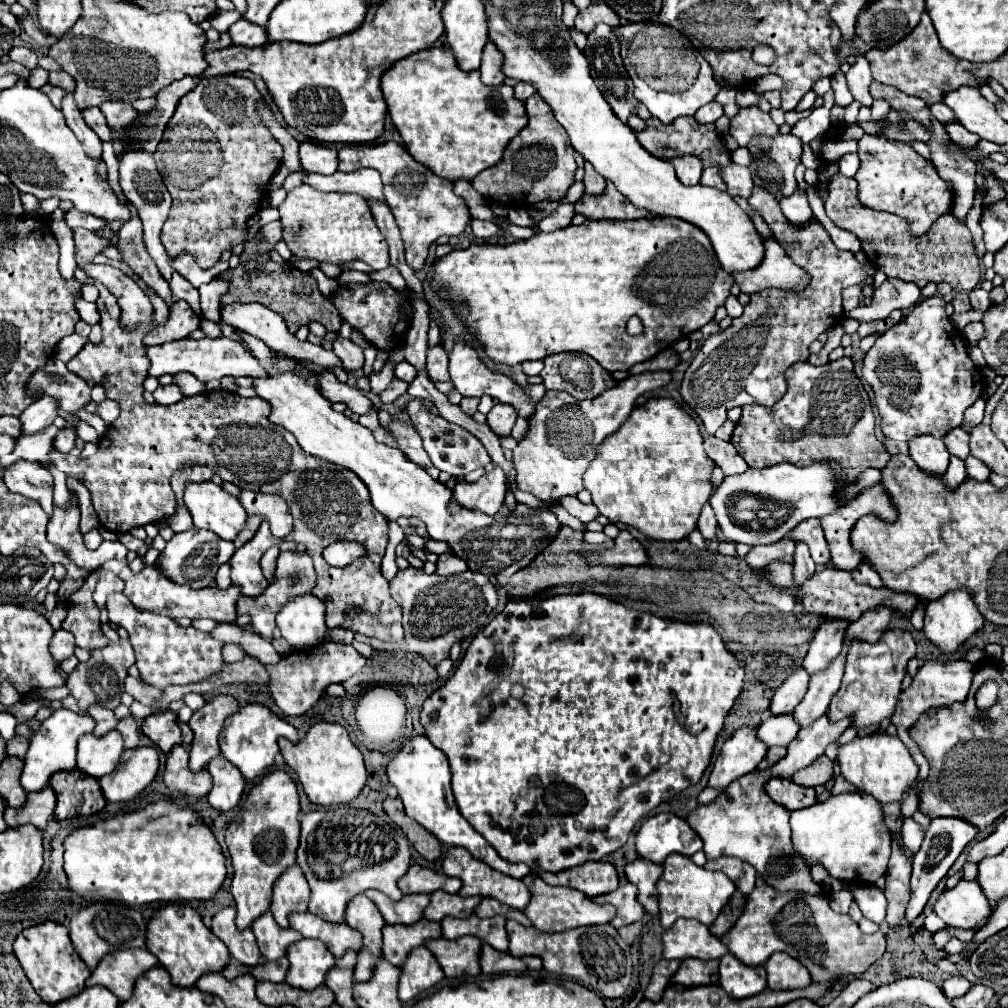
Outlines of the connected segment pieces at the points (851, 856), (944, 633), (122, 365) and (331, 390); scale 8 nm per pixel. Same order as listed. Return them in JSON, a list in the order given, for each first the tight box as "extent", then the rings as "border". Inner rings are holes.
[{"extent":[791,792,891,884],"border":[[[867,792],[833,794],[815,806],[791,812],[795,850],[807,862],[821,862],[833,878],[873,884],[887,872],[891,856],[891,832],[885,826],[881,804]]]},{"extent":[925,592,983,654],"border":[[[949,592],[925,610],[925,638],[945,654],[957,652],[983,626],[983,616],[965,592]]]},{"extent":[51,294,403,642],"border":[[[101,294],[101,300],[97,300],[97,308],[101,314],[101,328],[103,328],[103,342],[101,344],[89,344],[79,350],[77,356],[73,356],[67,362],[67,368],[77,374],[79,378],[101,384],[105,388],[105,396],[121,404],[119,418],[107,428],[103,440],[109,444],[99,444],[99,450],[89,458],[75,458],[71,454],[61,454],[57,450],[51,452],[51,466],[65,472],[67,476],[85,478],[83,484],[91,492],[91,500],[95,506],[95,512],[101,520],[101,526],[105,526],[111,532],[123,534],[129,532],[135,526],[145,526],[157,520],[167,520],[175,514],[175,494],[171,490],[169,478],[179,466],[185,466],[189,462],[209,466],[217,472],[221,472],[223,480],[229,480],[237,486],[251,484],[251,490],[267,492],[267,494],[281,494],[285,502],[289,504],[289,510],[293,514],[293,532],[287,536],[287,540],[293,540],[297,544],[305,544],[307,554],[313,558],[317,580],[311,590],[313,596],[317,596],[325,608],[325,622],[329,628],[353,628],[355,632],[361,632],[365,636],[383,640],[383,642],[399,642],[403,640],[403,626],[401,626],[401,608],[389,594],[389,582],[381,576],[381,558],[387,548],[387,518],[379,516],[375,512],[367,486],[359,480],[359,476],[351,474],[351,470],[335,466],[335,464],[323,464],[321,458],[309,456],[301,450],[295,436],[283,428],[277,428],[269,422],[269,404],[263,398],[241,398],[233,392],[219,390],[209,394],[197,394],[191,398],[170,405],[162,406],[157,403],[147,404],[143,400],[143,380],[147,378],[149,360],[145,356],[143,336],[145,336],[145,324],[141,324],[137,330],[127,332],[121,328],[121,308],[113,294]],[[337,540],[355,540],[365,546],[365,556],[355,560],[344,568],[333,568],[323,560],[323,548]],[[349,608],[361,608],[361,614],[357,618],[345,618],[345,612]]]},{"extent":[313,370,373,414],"border":[[[319,370],[319,372],[313,372],[313,374],[317,374],[317,378],[319,378],[319,382],[317,382],[319,392],[327,400],[343,402],[357,414],[365,414],[373,406],[357,388],[351,388],[347,384],[337,382],[337,378],[335,378],[335,374],[331,370]]]}]

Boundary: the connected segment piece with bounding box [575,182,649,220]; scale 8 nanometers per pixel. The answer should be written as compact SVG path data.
M607 182L607 192L603 196L581 196L575 202L575 212L587 216L589 220L639 220L649 216L619 194L611 182Z

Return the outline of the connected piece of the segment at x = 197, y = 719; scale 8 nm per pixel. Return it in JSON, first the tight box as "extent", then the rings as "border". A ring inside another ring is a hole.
{"extent":[189,694,239,772],"border":[[[217,694],[203,708],[193,712],[193,716],[189,720],[189,726],[193,730],[189,768],[193,772],[203,770],[207,766],[207,762],[215,754],[219,754],[217,736],[223,728],[225,718],[231,716],[233,712],[237,712],[237,710],[239,710],[239,704],[233,696]]]}

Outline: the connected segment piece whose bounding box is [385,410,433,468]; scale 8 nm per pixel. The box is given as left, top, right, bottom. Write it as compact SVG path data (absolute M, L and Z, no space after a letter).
M401 410L401 412L393 414L391 422L389 422L389 426L385 426L385 430L393 435L400 450L411 462L415 462L419 466L425 466L425 468L433 466L425 448L423 448L421 436L415 432L415 426L413 426L407 412Z

